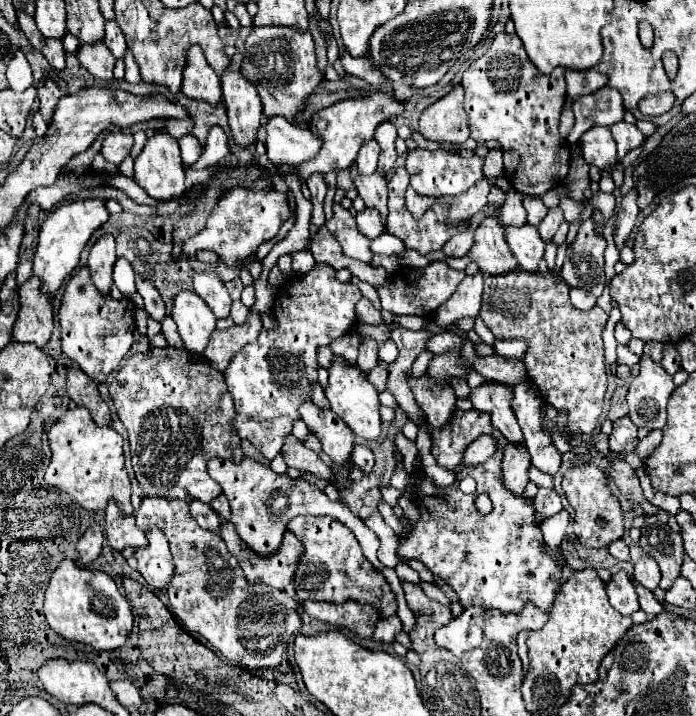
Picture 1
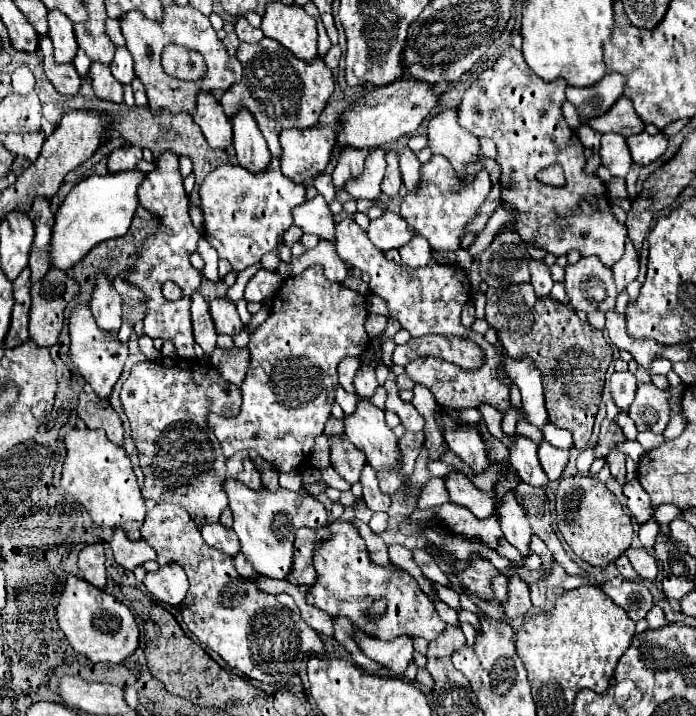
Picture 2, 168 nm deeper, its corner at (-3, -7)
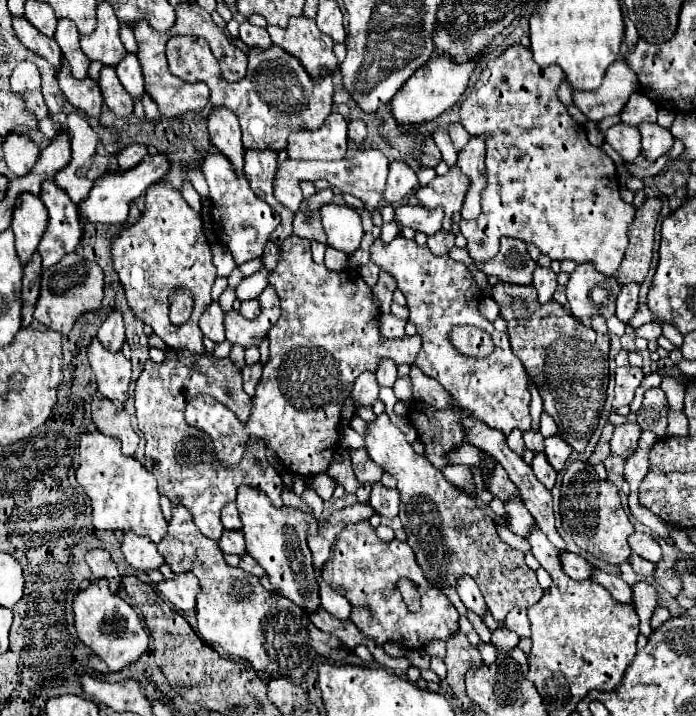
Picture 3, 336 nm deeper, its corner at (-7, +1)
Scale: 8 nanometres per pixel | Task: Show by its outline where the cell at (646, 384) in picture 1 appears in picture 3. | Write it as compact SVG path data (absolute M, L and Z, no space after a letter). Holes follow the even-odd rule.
M649 388L643 396L643 404L637 412L637 424L643 430L651 430L657 438L665 436L667 426L667 398L661 388Z

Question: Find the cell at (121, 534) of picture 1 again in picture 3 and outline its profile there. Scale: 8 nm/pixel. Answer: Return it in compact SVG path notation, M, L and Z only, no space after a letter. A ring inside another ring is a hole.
M125 532L121 550L125 560L137 570L157 570L163 564L163 556L159 554L157 544L145 536Z

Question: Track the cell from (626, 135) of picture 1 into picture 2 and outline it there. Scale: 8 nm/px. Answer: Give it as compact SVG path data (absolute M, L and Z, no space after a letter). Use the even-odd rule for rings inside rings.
M643 132L643 134L629 136L627 144L629 144L629 150L631 150L633 162L639 164L639 166L647 166L647 164L659 160L665 154L667 136L663 136L661 132L655 134L655 136Z

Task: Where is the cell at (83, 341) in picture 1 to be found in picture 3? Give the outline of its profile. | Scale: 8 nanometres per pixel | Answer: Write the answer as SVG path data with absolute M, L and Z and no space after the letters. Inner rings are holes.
M97 338L91 340L87 350L89 364L93 368L97 390L101 396L117 402L127 400L127 388L131 380L131 362L123 352L111 352Z

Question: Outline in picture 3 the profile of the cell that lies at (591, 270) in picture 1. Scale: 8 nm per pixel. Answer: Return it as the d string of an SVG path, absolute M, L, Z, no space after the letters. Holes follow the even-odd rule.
M591 262L577 264L567 282L571 314L579 320L587 320L595 314L603 314L605 318L613 316L619 288L615 276L601 274Z

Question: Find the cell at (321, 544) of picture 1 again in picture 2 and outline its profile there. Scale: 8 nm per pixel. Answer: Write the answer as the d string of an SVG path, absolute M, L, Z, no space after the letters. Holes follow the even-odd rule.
M333 520L331 524L327 524L327 528L333 532L333 538L321 542L315 550L313 562L317 570L317 582L307 592L309 604L321 608L331 618L349 618L353 626L357 626L357 630L379 640L421 636L427 642L433 642L441 632L445 632L447 624L439 618L435 604L419 590L413 576L409 576L401 568L397 572L393 566L373 564L359 530L351 522ZM379 598L387 600L387 614L377 620L369 620L367 616L363 616L363 612Z

